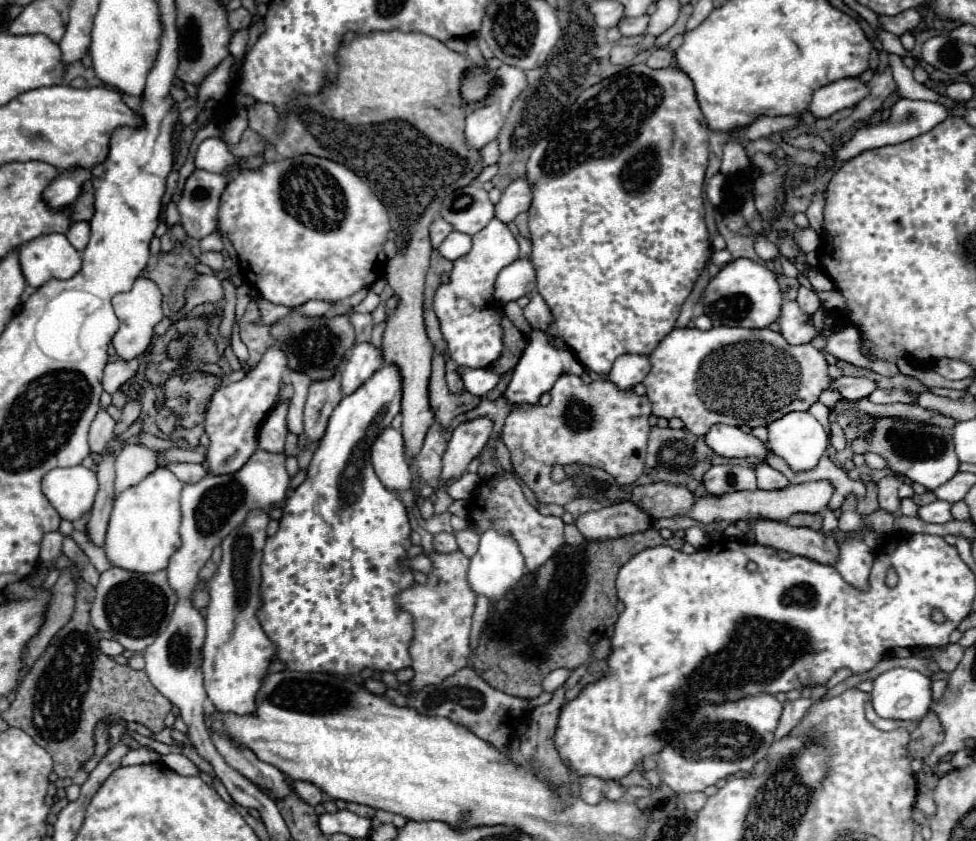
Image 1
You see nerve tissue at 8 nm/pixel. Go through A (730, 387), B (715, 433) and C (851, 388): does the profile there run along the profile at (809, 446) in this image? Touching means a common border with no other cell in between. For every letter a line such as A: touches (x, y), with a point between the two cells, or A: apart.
A: touches (784, 415)
B: touches (768, 446)
C: apart

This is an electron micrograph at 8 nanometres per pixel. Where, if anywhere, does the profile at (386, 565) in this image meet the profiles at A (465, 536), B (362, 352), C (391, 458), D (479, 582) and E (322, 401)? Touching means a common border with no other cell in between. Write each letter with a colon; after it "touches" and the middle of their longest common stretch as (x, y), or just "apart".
A: apart
B: touches (364, 380)
C: touches (372, 464)
D: apart
E: touches (329, 417)

